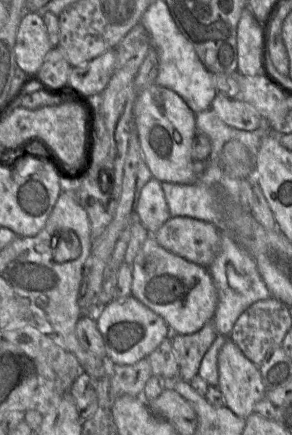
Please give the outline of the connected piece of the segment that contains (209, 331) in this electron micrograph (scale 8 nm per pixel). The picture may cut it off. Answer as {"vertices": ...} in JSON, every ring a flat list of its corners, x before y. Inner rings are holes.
{"vertices":[[213,319,193,334,170,332,169,337,172,340,182,380,190,383,198,375,202,359,215,341,217,335]]}

